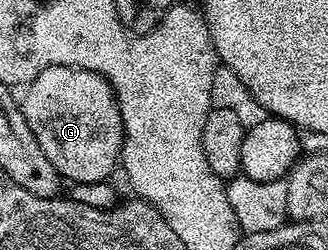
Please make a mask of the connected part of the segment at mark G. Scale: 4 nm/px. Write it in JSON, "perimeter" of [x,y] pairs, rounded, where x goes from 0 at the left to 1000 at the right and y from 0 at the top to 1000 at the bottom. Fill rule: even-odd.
{"perimeter":[[[165,260],[113,316],[79,344],[67,376],[70,456],[88,492],[88,524],[125,572],[125,604],[137,604],[137,636],[162,652],[183,712],[232,724],[241,740],[290,740],[335,700],[369,644],[375,604],[375,452],[363,436],[363,396],[351,384],[351,352],[335,320],[287,276],[238,276],[235,268],[186,268]]]}

